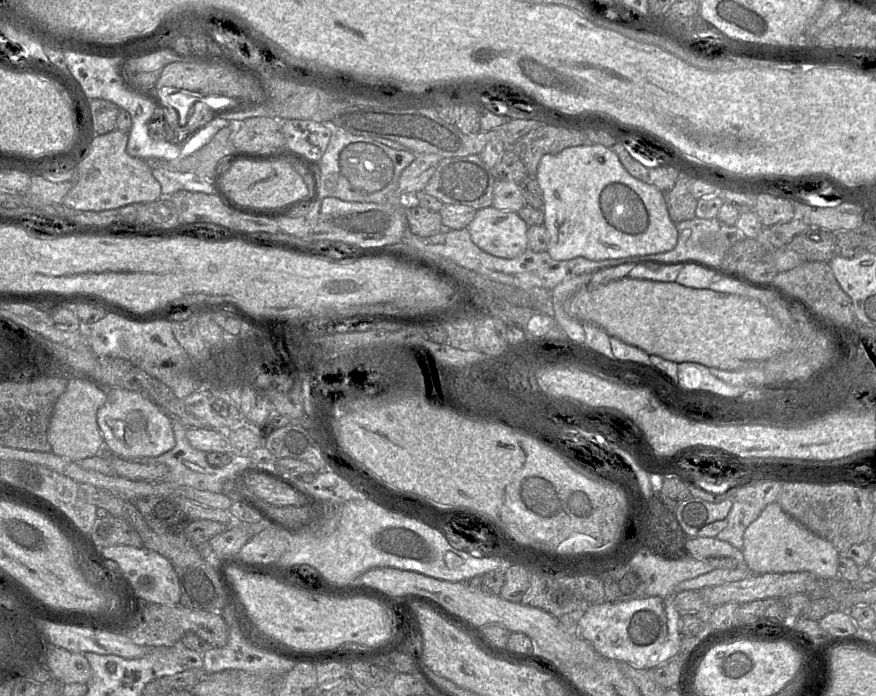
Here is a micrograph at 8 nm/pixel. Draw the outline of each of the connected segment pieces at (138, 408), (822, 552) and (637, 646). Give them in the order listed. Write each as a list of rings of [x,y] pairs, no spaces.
[[[105,389],[106,402],[97,412],[97,424],[105,447],[125,460],[152,458],[170,451],[174,445],[172,423],[168,415],[141,392]]]
[[[777,502],[764,507],[745,530],[742,554],[746,566],[756,574],[808,571],[822,578],[838,577],[840,552],[786,513]]]
[[[645,597],[622,602],[590,604],[577,622],[578,635],[589,642],[603,657],[625,661],[637,669],[652,669],[675,658],[681,646],[679,620],[673,597]]]

